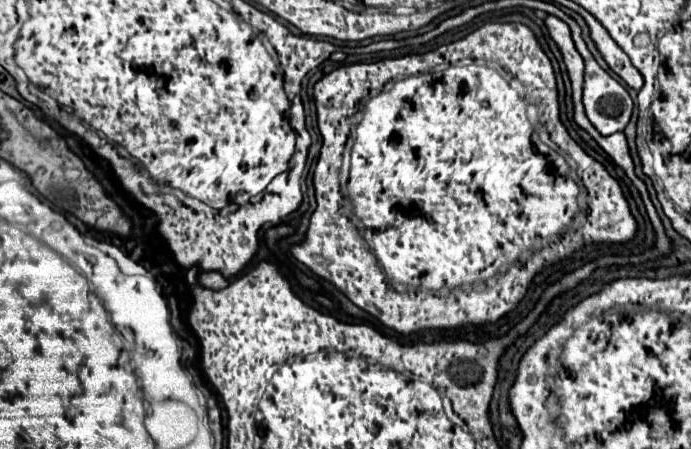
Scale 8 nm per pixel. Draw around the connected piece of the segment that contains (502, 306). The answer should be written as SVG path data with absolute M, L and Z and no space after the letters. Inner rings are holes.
M487 22L487 24L483 24L483 26L481 26L481 28L479 28L479 30L475 30L475 32L471 32L471 34L469 34L469 36L467 36L467 38L463 38L463 40L459 40L459 42L453 42L453 43L452 43L452 44L448 44L448 45L445 45L445 50L443 50L443 48L441 48L441 50L437 50L437 52L436 52L436 51L432 51L432 52L427 52L427 53L425 53L425 54L408 54L408 55L405 55L405 56L401 56L401 57L397 57L397 58L385 58L385 59L381 59L381 60L379 60L379 61L377 61L377 62L371 62L371 63L370 63L370 64L350 64L350 65L344 65L344 66L341 66L341 67L339 67L339 68L337 68L337 69L336 69L336 70L334 70L334 71L332 71L332 72L331 72L331 73L329 73L329 74L327 74L327 76L323 76L323 78L321 78L321 80L319 80L319 82L317 82L317 84L315 84L315 86L313 86L313 100L315 100L315 108L316 108L316 110L317 110L317 112L316 112L316 114L317 114L317 122L318 122L318 128L319 128L319 131L320 131L320 133L321 133L321 136L322 136L322 139L323 139L323 143L322 143L322 147L321 147L321 150L320 150L320 156L319 156L319 159L318 159L318 161L317 161L317 164L316 164L316 166L315 166L315 170L314 170L314 173L313 173L313 184L314 184L314 187L315 187L315 198L316 198L316 202L317 202L317 207L316 207L316 209L315 209L315 211L314 211L314 212L313 212L313 214L311 214L311 220L309 220L309 228L307 228L307 234L305 234L305 240L301 240L301 242L299 242L299 244L293 244L293 246L291 246L291 254L293 254L293 258L295 258L295 260L299 260L299 262L301 262L301 264L305 264L305 266L307 266L307 268L309 268L309 270L311 270L311 272L315 272L315 274L317 274L317 276L321 276L321 278L323 278L323 280L327 280L327 282L329 282L329 284L333 284L333 286L335 286L335 288L337 288L337 290L341 290L341 292L343 292L343 294L347 294L347 296L349 296L349 298L351 298L351 302L353 302L353 304L357 304L357 306L359 306L359 308L363 308L363 310L365 310L365 312L369 312L369 314L371 314L371 316L375 316L375 318L377 318L377 320L379 320L379 322L381 322L381 324L383 324L383 326L387 326L387 328L391 328L391 330L395 330L395 332L399 332L399 334L411 334L411 332L419 332L419 330L443 330L443 328L459 328L459 326L467 326L467 324L475 324L475 326L481 326L481 324L493 324L493 322L497 322L497 320L499 320L499 318L503 318L503 316L505 316L505 314L507 314L507 312L511 312L511 310L513 310L513 308L517 308L517 304L519 304L519 302L521 302L521 298L523 298L523 296L525 296L525 292L527 292L527 288L529 288L529 286L531 286L531 282L533 282L533 278L535 278L535 276L537 276L537 270L541 270L541 268L545 268L545 266L549 266L549 264L555 264L555 262L559 262L559 260L563 260L563 258L567 258L567 256L569 256L569 254L573 254L573 252L575 252L575 251L577 251L577 250L579 250L579 249L581 249L581 248L582 248L582 247L583 247L583 246L584 246L584 245L586 245L586 244L588 244L588 243L592 243L592 242L613 242L613 243L617 243L617 244L621 244L621 242L629 242L629 240L631 240L631 238L635 238L635 236L637 236L637 220L635 220L635 218L633 218L633 214L631 214L631 210L629 210L629 204L627 204L627 200L625 200L625 196L623 196L623 190L621 190L621 186L619 186L619 182L617 182L617 180L615 180L615 178L613 178L613 176L611 176L611 174L609 174L609 172L607 172L607 170L605 170L605 168L603 168L603 166L601 166L601 164L599 164L599 162L597 162L597 160L595 160L595 158L591 158L591 156L589 156L589 154L585 154L585 150L583 150L583 148L581 148L581 146L579 146L579 144L577 144L577 142L575 142L575 140L573 140L573 138L571 138L571 136L569 136L569 132L567 132L567 128L565 128L565 126L563 126L563 122L561 122L561 118L559 118L559 100L557 100L557 80L555 80L555 72L553 72L553 66L551 66L551 60L549 60L549 58L547 58L547 54L545 54L545 52L543 52L543 48L541 48L541 44L539 44L539 40L537 40L537 38L535 38L535 34L533 34L533 30L531 30L531 28L529 28L529 26L525 26L525 24L521 24L521 22L505 22L505 24L499 24L499 22ZM457 52L459 52L459 54L463 54L463 56L465 56L465 58L483 58L483 60L489 60L489 62L493 62L493 64L499 64L499 66L503 66L503 68L507 68L507 70L509 70L509 72L511 72L511 74L515 74L515 76L517 76L517 78L519 78L519 80L521 80L521 82L523 82L523 84L525 84L525 86L527 86L527 90L529 90L529 92L527 92L527 98L529 98L529 102L531 102L531 104L539 104L539 106L541 106L541 108L539 108L539 116L541 116L541 120L543 120L543 122L545 122L545 124L547 124L547 130L549 130L549 134L551 134L551 140L553 140L553 142L555 142L555 144L556 144L556 146L557 146L557 147L558 147L558 149L559 149L559 150L558 150L558 151L559 151L559 153L560 153L560 155L561 155L561 156L559 156L559 154L550 154L550 150L549 150L549 148L548 148L548 154L544 154L544 153L541 153L541 152L540 152L540 151L539 151L539 150L538 150L538 148L537 148L537 147L535 147L535 146L533 146L533 140L531 140L531 134L533 134L533 128L531 128L531 122L529 122L529 118L527 118L527 106L529 106L529 102L527 102L527 98L525 98L525 96L519 96L519 94L517 94L517 90L515 90L515 86L513 86L513 84L511 84L511 82L509 82L509 80L507 80L507 78L505 78L505 76L503 76L503 72L501 72L501 70L499 70L499 68L495 68L495 66L489 66L489 64L477 64L477 62L471 62L471 64L465 64L465 66L455 66L455 64L451 64L451 66L449 66L449 68L447 68L447 70L443 70L443 72L433 72L433 68L435 68L435 66L437 66L437 64L443 64L443 62L445 62L445 64L447 64L447 62L449 62L449 60L451 60L451 58L453 58L453 54L455 54L455 56L457 56ZM385 76L387 76L387 78L389 78L389 76L391 76L391 78L393 78L393 84L389 84L389 86L387 86L387 84L383 84L383 78L385 78ZM363 98L367 98L367 100L365 100L365 102L363 102L363 112L361 112L361 120L359 120L359 122L357 122L357 124L356 124L356 121L355 121L355 119L354 119L354 118L353 118L353 110L355 110L355 104L357 104L357 102L359 102L359 100L363 100ZM352 128L353 128L353 134L355 134L355 142L353 142L353 148L351 148L351 168L349 168L349 182L347 182L347 190L345 190L345 196L347 196L347 198L349 198L349 204L351 204L351 210L353 210L353 216L355 216L355 218L357 218L357 220L359 220L359 222L361 222L361 230L363 230L363 236L362 236L362 233L361 233L361 231L360 231L360 229L358 229L358 228L357 228L357 227L356 227L356 225L355 225L355 224L353 224L353 223L352 223L352 222L351 222L351 221L350 221L350 219L349 219L349 217L347 217L347 216L345 216L345 215L343 215L343 213L342 213L342 212L341 212L341 210L340 210L340 205L341 205L341 201L342 201L342 198L343 198L343 195L342 195L342 192L341 192L341 188L340 188L340 181L339 181L339 178L338 178L338 173L339 173L339 170L340 170L340 168L341 168L341 161L342 161L342 154L343 154L343 150L344 150L344 145L345 145L345 144L346 144L346 142L347 142L347 141L348 141L348 140L349 140L349 139L350 139L350 138L351 138L351 129L352 129ZM333 262L335 262L335 264L337 264L337 262L343 262L343 266L345 266L345 268L333 268ZM386 278L387 278L387 280L393 280L393 282L397 282L397 284L403 284L403 286L407 286L407 288L411 288L411 290L409 290L409 292L397 292L397 290L393 290L393 288L391 288L391 286L389 286L389 283L388 283L388 281L387 281L387 280L386 280Z

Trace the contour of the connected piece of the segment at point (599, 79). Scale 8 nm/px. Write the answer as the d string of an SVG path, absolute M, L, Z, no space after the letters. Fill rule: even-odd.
M567 20L565 22L571 32L573 32L573 40L575 40L575 46L577 50L581 52L581 56L585 58L585 88L583 88L583 104L585 104L585 112L587 112L587 118L591 120L591 124L603 134L603 136L609 136L613 132L621 132L625 130L625 126L629 124L631 120L631 110L633 110L633 100L629 96L629 92L615 80L611 78L599 64L597 60L593 58L593 54L589 52L583 36L581 36L581 28L575 20Z

